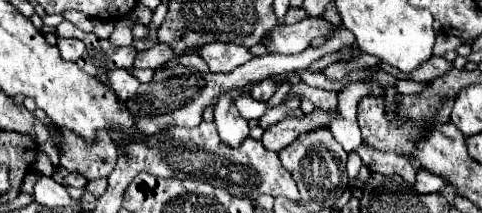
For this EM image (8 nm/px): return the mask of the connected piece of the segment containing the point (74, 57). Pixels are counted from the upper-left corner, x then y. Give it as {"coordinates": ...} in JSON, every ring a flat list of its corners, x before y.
{"coordinates":[[58,39,56,47,60,49,62,59,66,61,78,61,84,53,84,43,80,39]]}

